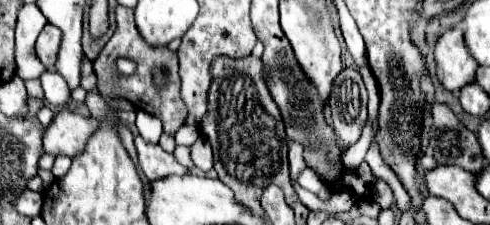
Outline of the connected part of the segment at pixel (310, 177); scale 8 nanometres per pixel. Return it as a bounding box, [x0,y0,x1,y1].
[298,168,331,199]

